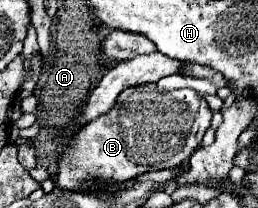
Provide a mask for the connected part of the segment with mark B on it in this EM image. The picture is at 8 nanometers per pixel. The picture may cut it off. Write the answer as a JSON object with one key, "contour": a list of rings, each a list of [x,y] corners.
{"contour":[[[155,83],[137,85],[121,91],[117,103],[111,111],[87,123],[79,133],[71,139],[69,149],[59,159],[57,187],[69,191],[87,191],[97,183],[123,183],[135,179],[141,173],[157,171],[157,169],[173,169],[185,163],[193,151],[201,145],[205,131],[211,125],[211,109],[207,101],[193,89],[177,89],[177,91],[157,91]]]}

